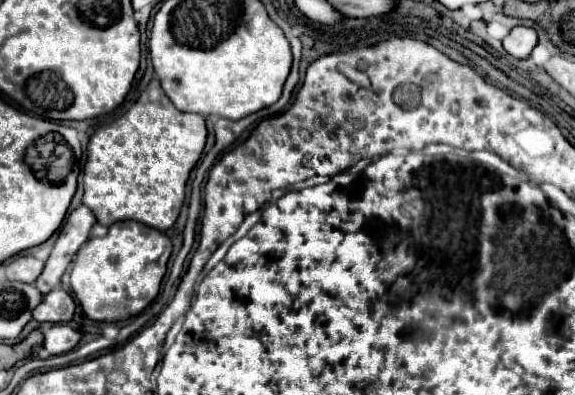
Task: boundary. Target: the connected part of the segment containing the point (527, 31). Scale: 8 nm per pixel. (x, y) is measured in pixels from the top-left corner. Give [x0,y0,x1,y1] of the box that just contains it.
[502,26,538,58]

